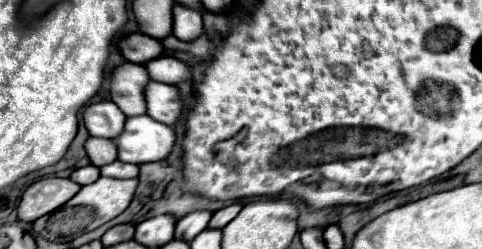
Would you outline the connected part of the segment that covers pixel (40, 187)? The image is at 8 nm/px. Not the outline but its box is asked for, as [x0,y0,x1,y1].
[18,177,80,223]

